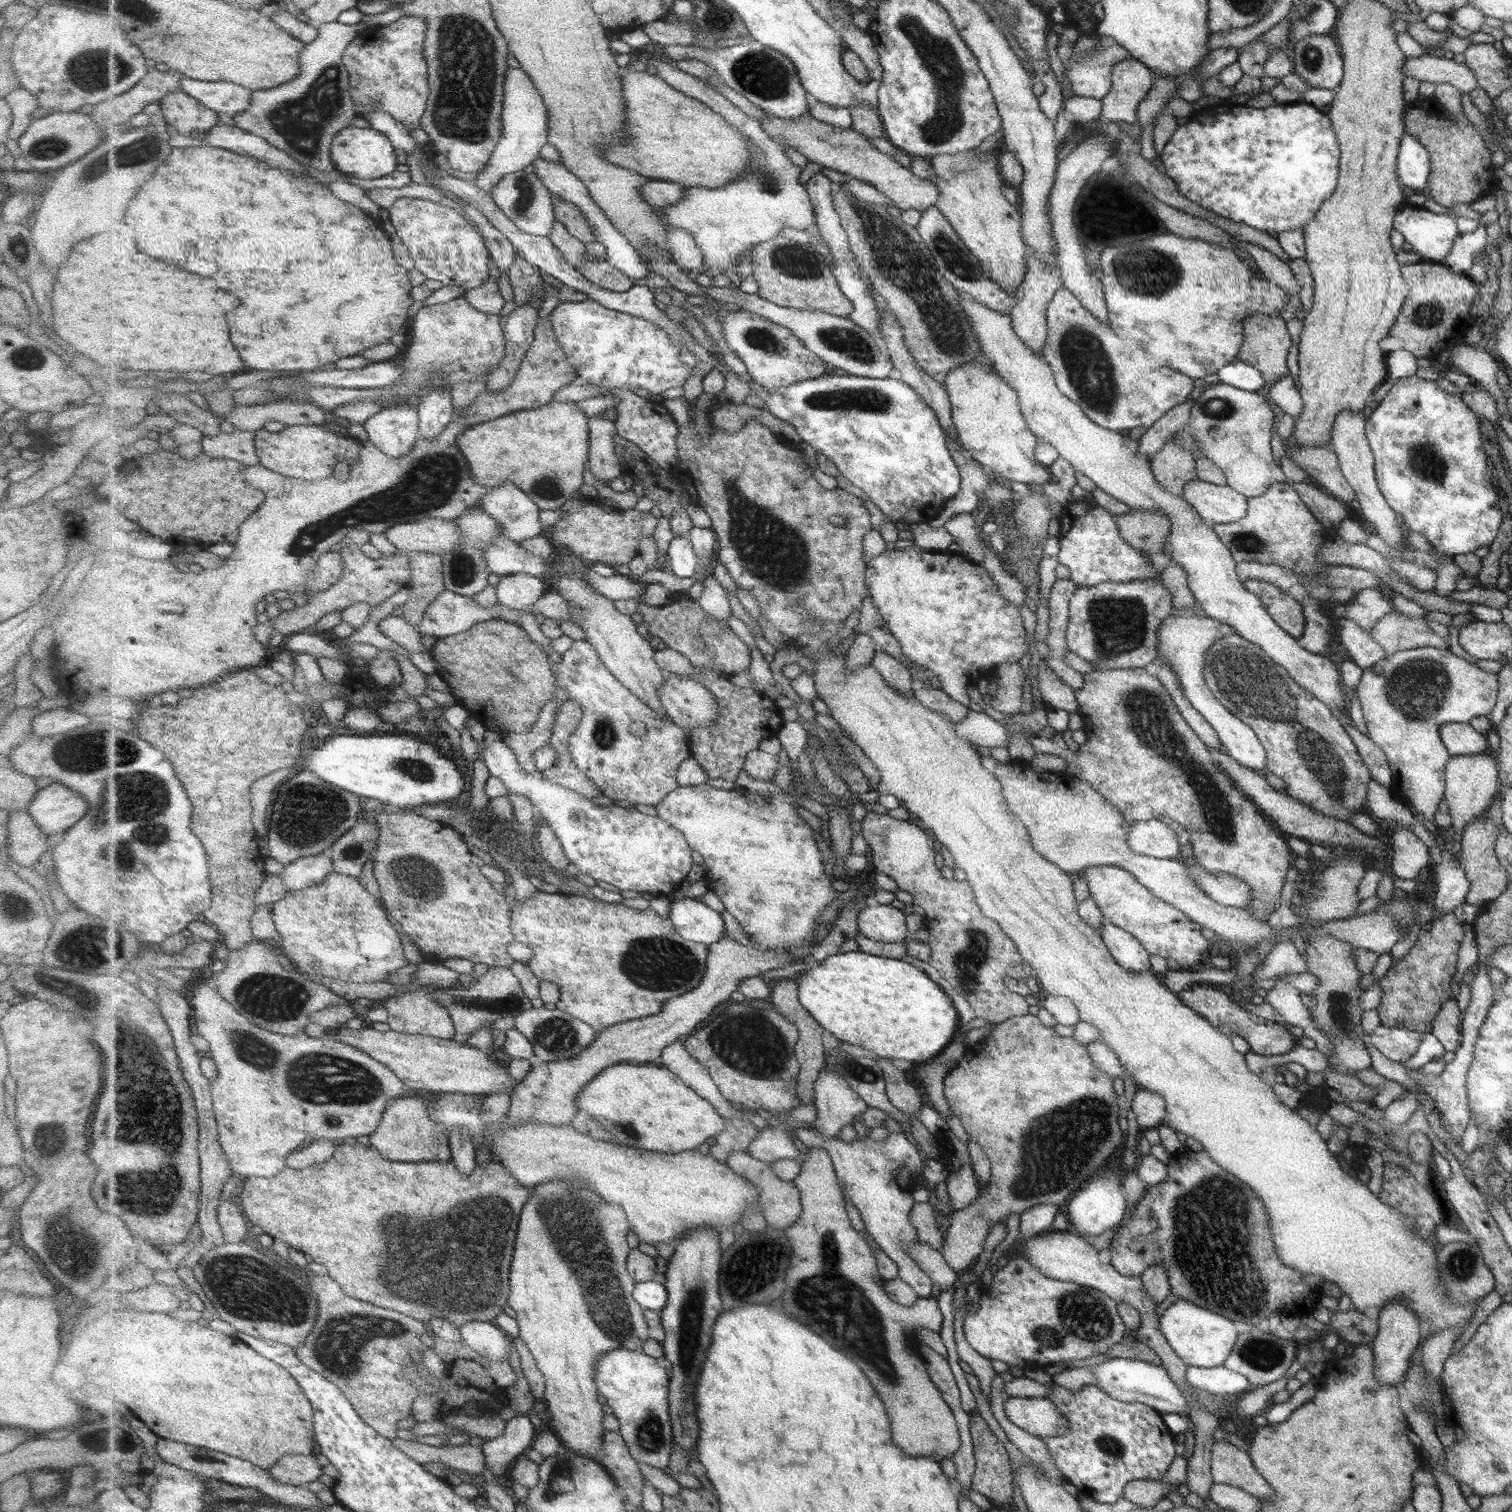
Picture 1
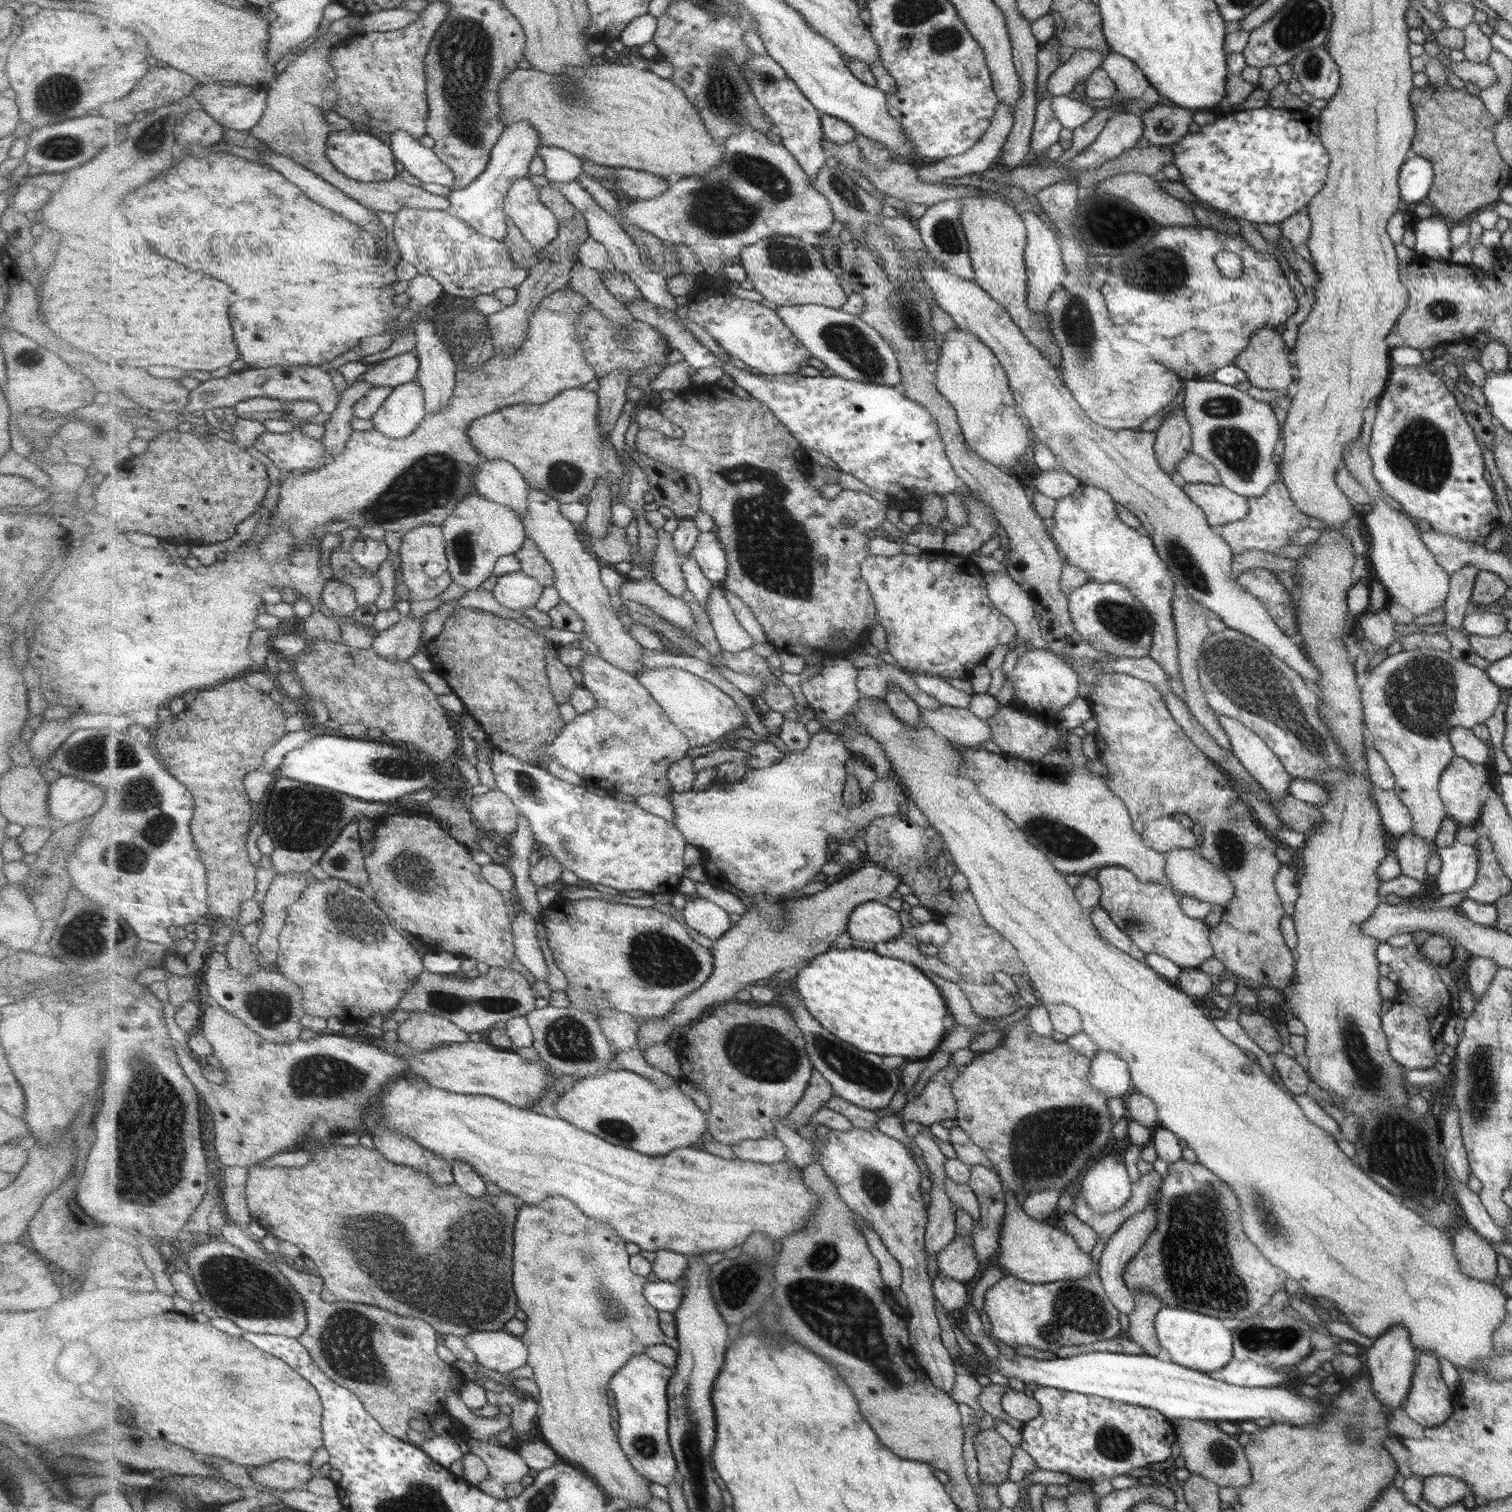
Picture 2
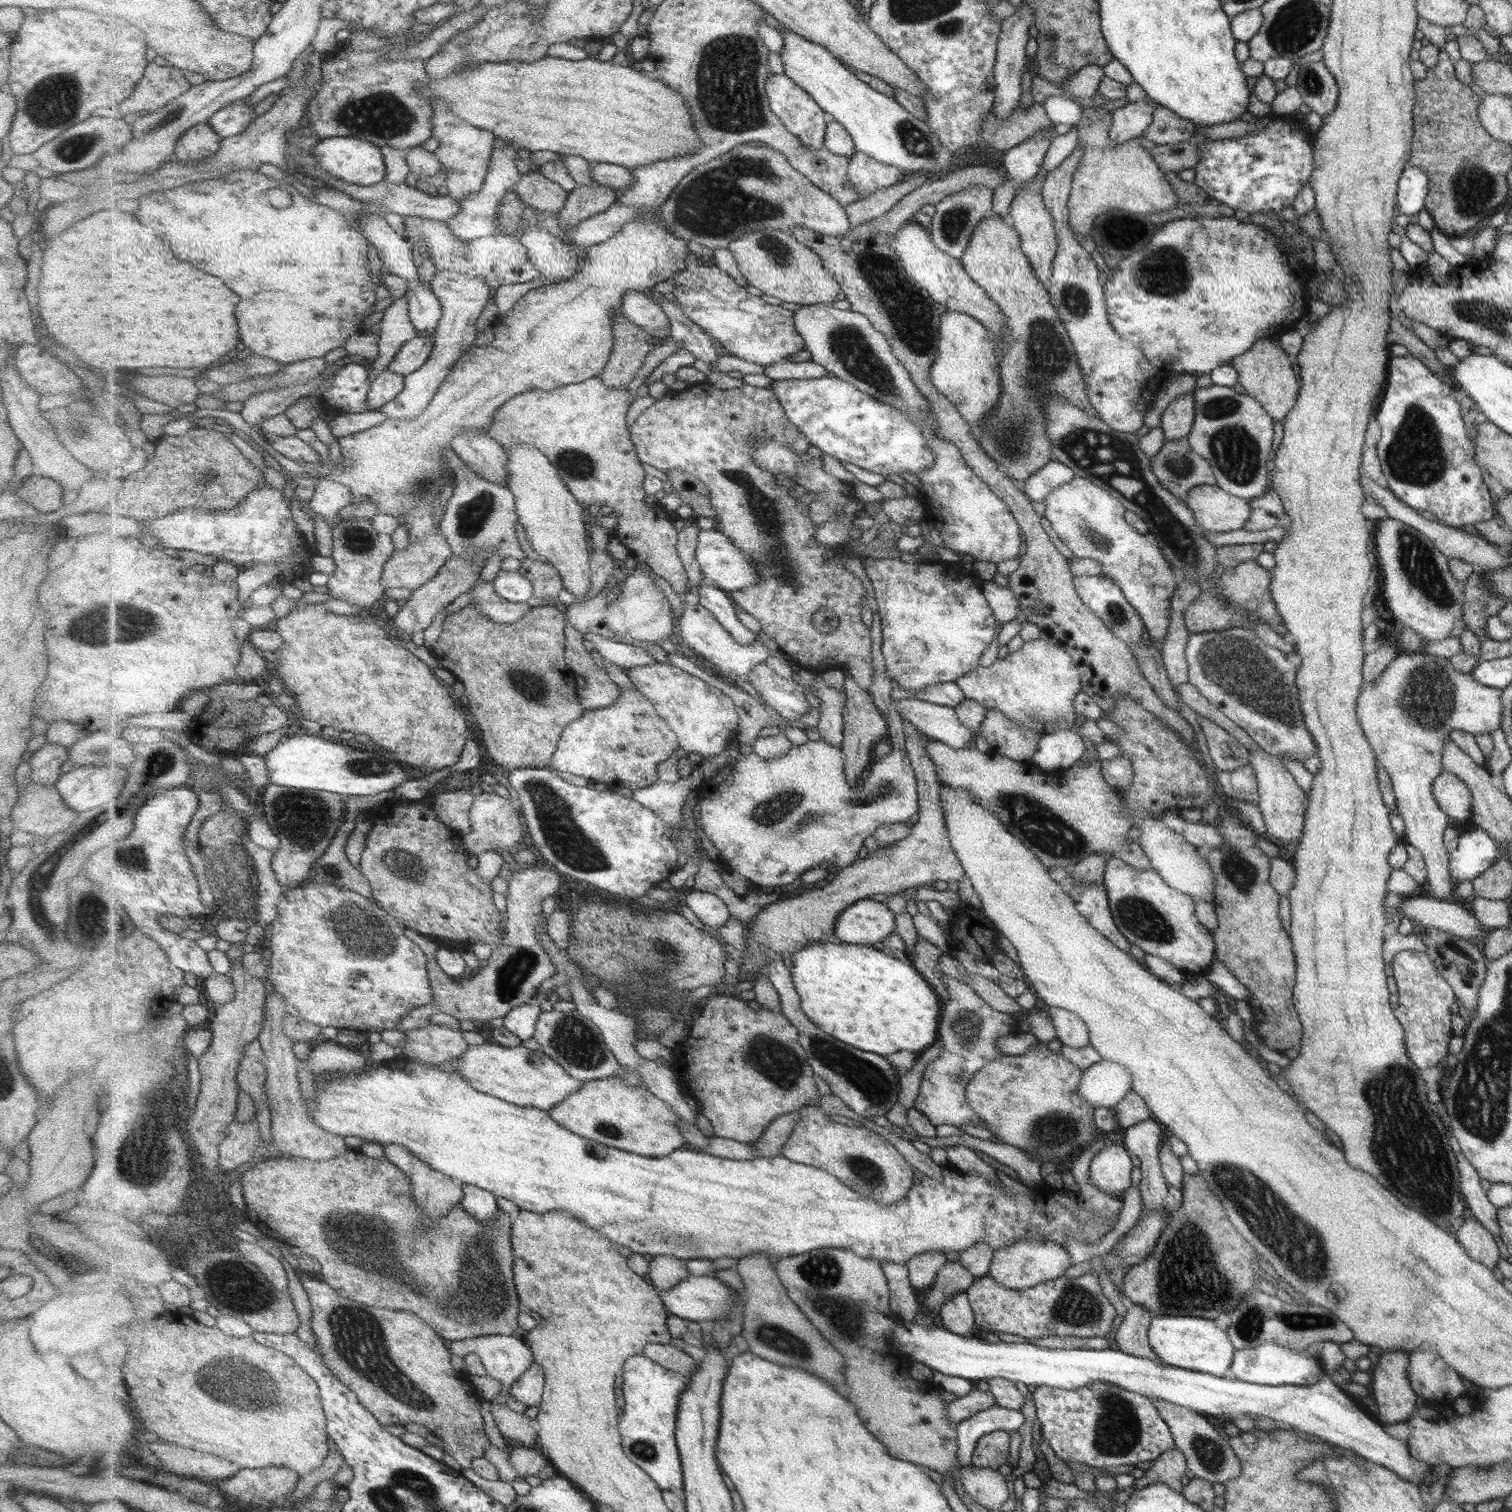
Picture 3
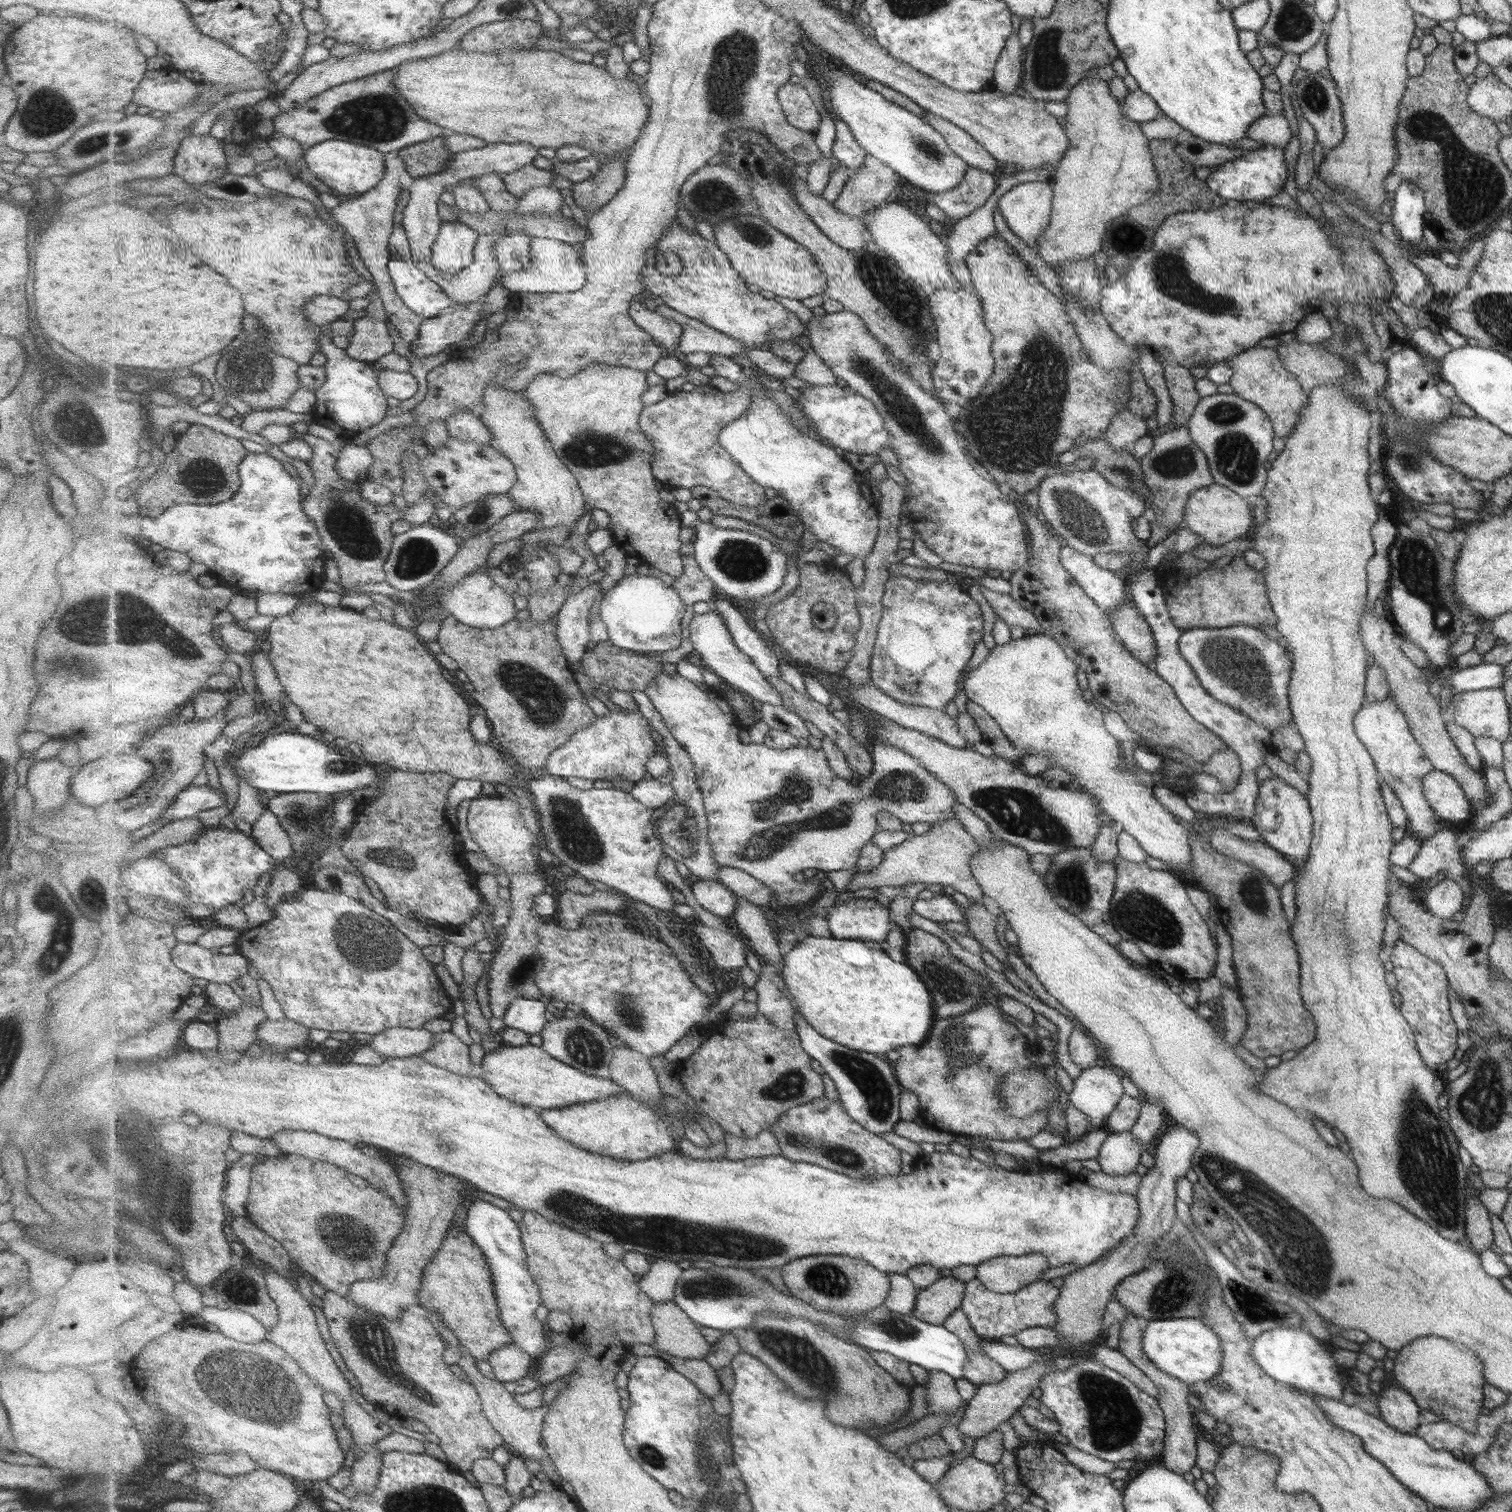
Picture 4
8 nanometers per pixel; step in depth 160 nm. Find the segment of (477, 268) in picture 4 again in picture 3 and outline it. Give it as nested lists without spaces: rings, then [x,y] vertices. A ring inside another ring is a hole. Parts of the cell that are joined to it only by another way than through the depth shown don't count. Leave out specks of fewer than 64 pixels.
[[[439,271],[432,283],[433,293],[437,295],[443,308],[443,317],[437,327],[434,347],[428,361],[419,370],[405,376],[405,390],[380,408],[391,420],[415,420],[422,416],[452,372],[456,362],[472,347],[477,340],[477,320],[483,314],[485,306],[493,301],[493,291],[485,284],[483,277]]]

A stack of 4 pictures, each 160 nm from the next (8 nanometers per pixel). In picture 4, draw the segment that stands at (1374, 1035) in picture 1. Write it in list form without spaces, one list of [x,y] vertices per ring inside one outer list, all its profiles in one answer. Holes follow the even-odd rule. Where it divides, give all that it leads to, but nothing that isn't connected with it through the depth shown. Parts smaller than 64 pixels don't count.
[[[1397,940],[1391,949],[1388,949],[1386,962],[1396,980],[1396,990],[1401,996],[1402,1017],[1410,1023],[1414,1033],[1415,1046],[1422,1054],[1422,1061],[1427,1066],[1435,1068],[1435,1064],[1447,1062],[1453,1058],[1455,1050],[1455,1024],[1447,1012],[1447,980],[1443,969],[1437,966],[1434,959],[1429,960],[1406,942]]]

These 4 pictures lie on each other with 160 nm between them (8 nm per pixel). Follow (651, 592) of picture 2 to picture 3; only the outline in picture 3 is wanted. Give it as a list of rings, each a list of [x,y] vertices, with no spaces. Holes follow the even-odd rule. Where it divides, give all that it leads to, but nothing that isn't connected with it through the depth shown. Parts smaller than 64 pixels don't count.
[[[684,602],[683,612],[678,616],[680,638],[691,650],[701,654],[705,663],[711,667],[713,664],[719,668],[719,675],[722,678],[730,678],[736,674],[750,682],[750,670],[757,665],[763,664],[771,650],[757,638],[754,643],[744,645],[738,643],[734,636],[717,620],[717,617],[705,606],[688,604]]]

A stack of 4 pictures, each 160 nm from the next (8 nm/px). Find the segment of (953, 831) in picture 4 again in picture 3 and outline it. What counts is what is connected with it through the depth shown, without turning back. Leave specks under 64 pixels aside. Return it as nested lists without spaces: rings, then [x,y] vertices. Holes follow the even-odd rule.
[[[902,718],[902,722],[905,726],[906,748],[911,760],[911,769],[913,770],[913,775],[915,775],[918,796],[918,808],[916,811],[918,818],[916,823],[911,827],[911,836],[887,848],[878,848],[875,851],[870,851],[866,858],[858,860],[853,866],[841,870],[836,877],[820,889],[813,889],[792,899],[783,898],[764,906],[761,912],[751,920],[748,932],[744,930],[746,951],[742,954],[742,965],[739,967],[740,973],[735,978],[732,978],[732,975],[727,975],[724,981],[733,981],[733,983],[753,981],[758,978],[759,974],[766,973],[767,966],[770,964],[764,951],[766,948],[777,954],[788,952],[792,955],[816,942],[822,942],[825,940],[827,934],[835,934],[838,920],[842,917],[845,910],[857,901],[871,898],[875,894],[898,894],[902,891],[912,891],[912,888],[917,885],[930,886],[935,880],[943,880],[946,883],[949,880],[957,882],[959,878],[965,876],[962,864],[959,863],[954,849],[950,846],[949,834],[947,834],[945,818],[943,818],[943,807],[939,805],[939,790],[941,788],[938,776],[935,774],[934,764],[931,762],[929,756],[927,756],[927,751],[925,750],[925,744],[928,740],[917,730],[917,727],[911,726],[909,719]]]

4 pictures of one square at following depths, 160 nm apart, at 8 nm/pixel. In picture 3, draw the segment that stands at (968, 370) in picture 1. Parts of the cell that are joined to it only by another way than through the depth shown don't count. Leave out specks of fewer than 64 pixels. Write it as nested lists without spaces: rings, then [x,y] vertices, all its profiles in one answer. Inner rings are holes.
[[[943,309],[938,328],[938,354],[930,370],[930,382],[958,409],[973,428],[999,401],[1000,358],[996,343],[983,324],[963,314]]]

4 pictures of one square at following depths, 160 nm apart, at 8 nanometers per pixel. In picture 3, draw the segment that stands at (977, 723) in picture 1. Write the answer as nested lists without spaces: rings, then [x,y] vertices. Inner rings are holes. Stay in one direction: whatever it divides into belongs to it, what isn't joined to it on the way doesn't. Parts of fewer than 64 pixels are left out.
[[[901,699],[892,704],[903,719],[909,719],[927,740],[945,743],[952,749],[971,747],[975,735],[957,722],[953,707],[935,705],[919,699]]]

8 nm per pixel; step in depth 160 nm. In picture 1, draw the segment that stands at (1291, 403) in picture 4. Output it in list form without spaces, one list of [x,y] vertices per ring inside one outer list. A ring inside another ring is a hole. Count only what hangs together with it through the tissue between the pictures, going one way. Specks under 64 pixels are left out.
[[[1251,314],[1243,318],[1245,336],[1238,350],[1237,358],[1256,368],[1265,382],[1278,380],[1285,374],[1285,354],[1291,346],[1289,334],[1285,330],[1285,319],[1279,316]]]

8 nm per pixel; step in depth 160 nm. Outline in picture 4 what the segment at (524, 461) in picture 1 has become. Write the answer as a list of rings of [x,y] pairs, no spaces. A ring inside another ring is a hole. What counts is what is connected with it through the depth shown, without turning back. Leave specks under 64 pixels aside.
[[[595,363],[567,379],[550,372],[540,374],[526,389],[525,397],[534,406],[535,418],[552,442],[559,458],[578,478],[586,504],[610,514],[617,544],[628,555],[640,559],[640,562],[673,578],[679,578],[684,571],[681,532],[685,526],[682,524],[682,514],[677,512],[673,503],[661,500],[659,490],[655,488],[657,477],[652,469],[654,444],[643,434],[638,421],[645,408],[641,396],[648,389],[646,371]]]

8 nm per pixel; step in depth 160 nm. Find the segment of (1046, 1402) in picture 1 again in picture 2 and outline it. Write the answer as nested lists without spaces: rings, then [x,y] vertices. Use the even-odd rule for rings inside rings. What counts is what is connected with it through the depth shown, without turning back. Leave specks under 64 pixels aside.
[[[1008,1387],[1008,1391],[1001,1397],[1003,1418],[1020,1425],[1040,1415],[1040,1404],[1025,1393]]]

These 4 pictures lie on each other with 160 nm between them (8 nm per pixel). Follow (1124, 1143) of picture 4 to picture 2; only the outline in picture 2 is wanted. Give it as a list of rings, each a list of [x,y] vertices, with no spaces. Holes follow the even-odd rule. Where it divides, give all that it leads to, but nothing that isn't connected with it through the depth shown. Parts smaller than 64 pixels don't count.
[[[1106,1155],[1092,1163],[1079,1180],[1080,1195],[1097,1215],[1113,1213],[1129,1201],[1129,1182],[1125,1163]]]

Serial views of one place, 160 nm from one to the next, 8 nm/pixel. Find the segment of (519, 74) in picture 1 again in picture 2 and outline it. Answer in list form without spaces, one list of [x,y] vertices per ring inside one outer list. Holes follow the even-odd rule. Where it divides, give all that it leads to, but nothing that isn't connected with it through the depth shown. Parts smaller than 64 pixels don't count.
[[[527,120],[506,126],[502,137],[491,151],[487,168],[467,188],[449,192],[451,206],[448,211],[467,224],[470,224],[480,235],[487,235],[503,243],[508,235],[508,224],[504,200],[514,182],[529,174],[531,162],[542,147],[540,132]]]

